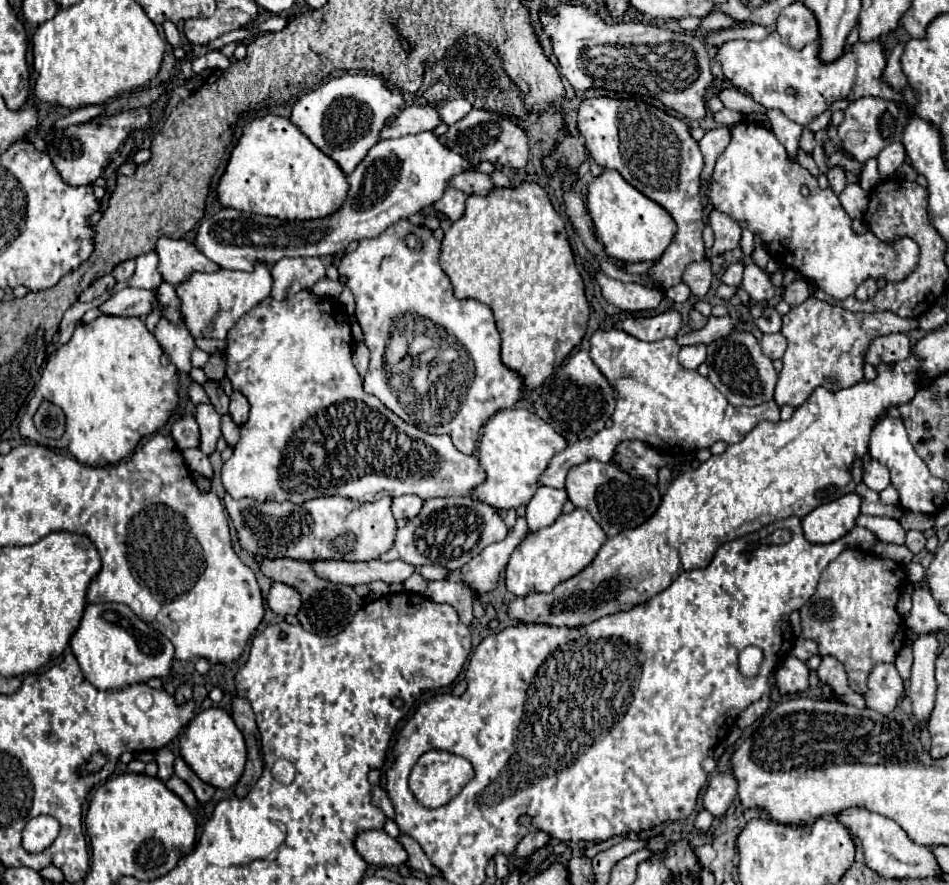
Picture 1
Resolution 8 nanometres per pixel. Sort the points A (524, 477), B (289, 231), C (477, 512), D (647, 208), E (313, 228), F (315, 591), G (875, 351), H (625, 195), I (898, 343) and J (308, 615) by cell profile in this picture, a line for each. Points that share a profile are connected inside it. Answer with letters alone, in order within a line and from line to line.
A
B E
C
D H
F J
G I

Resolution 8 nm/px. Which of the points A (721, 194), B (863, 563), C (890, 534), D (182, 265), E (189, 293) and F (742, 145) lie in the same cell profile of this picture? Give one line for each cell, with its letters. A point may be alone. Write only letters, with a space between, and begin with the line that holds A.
A F
B
C
D
E

